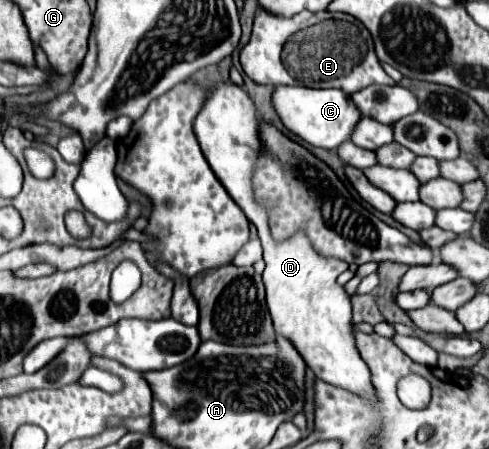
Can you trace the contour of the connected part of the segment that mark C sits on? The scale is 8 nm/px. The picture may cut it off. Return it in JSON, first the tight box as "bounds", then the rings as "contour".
{"bounds":[271,85,361,149],"contour":[[[279,85],[271,95],[271,103],[281,123],[291,133],[301,137],[309,145],[323,147],[323,149],[337,149],[343,141],[347,141],[361,117],[351,97],[341,89],[311,89],[311,87]]]}

